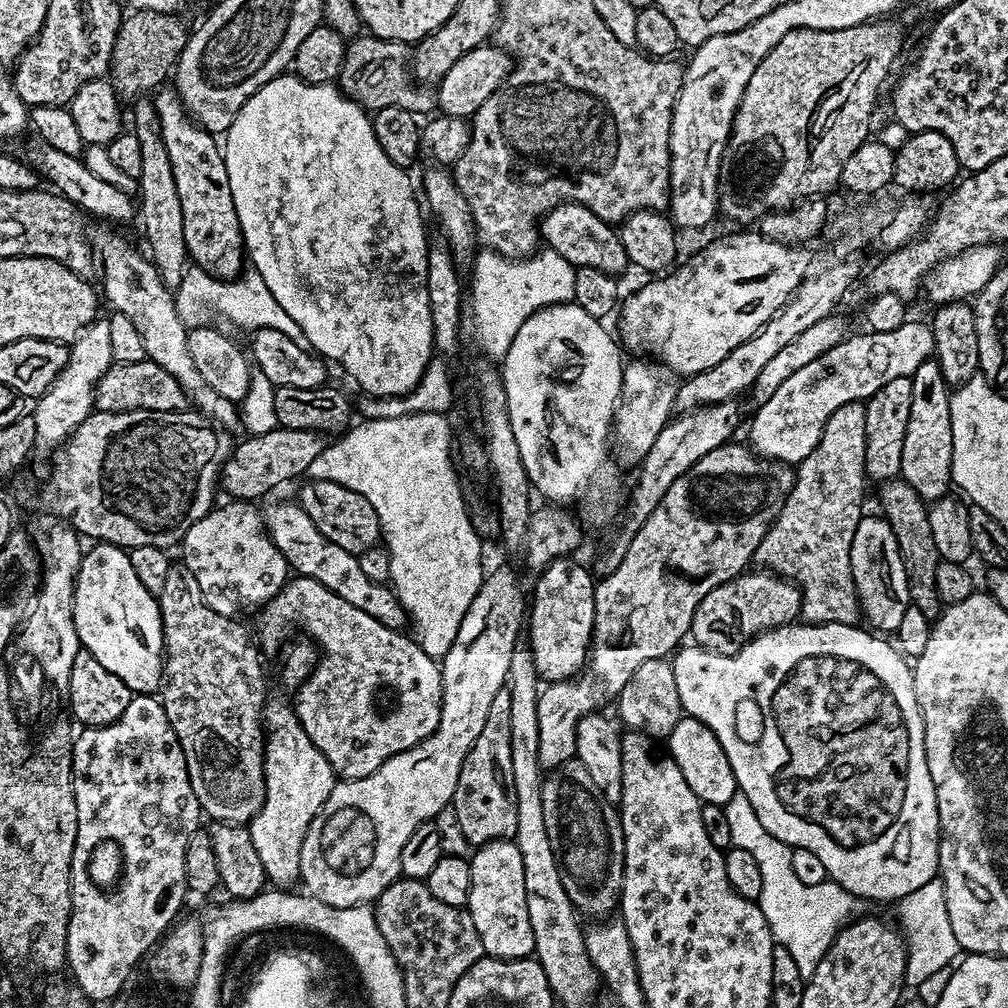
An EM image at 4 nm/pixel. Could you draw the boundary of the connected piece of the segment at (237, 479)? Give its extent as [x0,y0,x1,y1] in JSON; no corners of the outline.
[222,426,326,502]

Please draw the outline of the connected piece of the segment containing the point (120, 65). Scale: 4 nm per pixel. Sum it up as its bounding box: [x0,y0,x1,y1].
[110,10,188,101]

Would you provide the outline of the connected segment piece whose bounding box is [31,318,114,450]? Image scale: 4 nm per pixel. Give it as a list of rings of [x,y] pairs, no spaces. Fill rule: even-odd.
[[[97,318],[87,324],[75,340],[71,341],[66,366],[54,378],[54,382],[35,401],[36,409],[31,413],[36,427],[36,443],[42,449],[56,450],[75,432],[79,424],[94,410],[96,402],[96,383],[112,367],[110,350],[110,326],[107,319]]]

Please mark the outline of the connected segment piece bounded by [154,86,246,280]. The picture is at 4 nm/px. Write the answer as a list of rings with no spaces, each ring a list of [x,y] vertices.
[[[161,87],[155,93],[154,103],[160,123],[160,137],[166,146],[166,154],[170,156],[170,170],[174,170],[174,186],[178,186],[178,202],[182,202],[182,234],[186,238],[191,263],[220,280],[235,280],[245,271],[246,253],[244,235],[238,222],[238,210],[234,210],[234,194],[230,194],[230,174],[226,174],[221,145],[213,133],[201,128],[188,115],[175,87]]]

